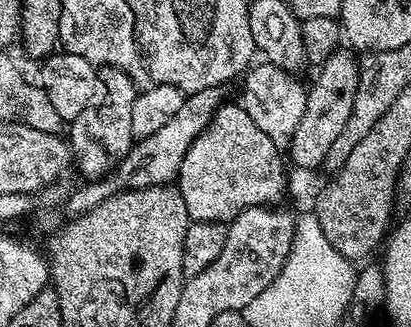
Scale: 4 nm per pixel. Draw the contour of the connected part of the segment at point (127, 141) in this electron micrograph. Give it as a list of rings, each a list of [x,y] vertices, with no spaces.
[[[112,66],[98,67],[97,73],[101,97],[94,104],[87,106],[85,112],[81,112],[81,116],[69,123],[73,166],[74,169],[79,169],[84,174],[83,178],[87,180],[113,174],[136,141],[133,136],[133,104],[137,93],[135,82],[128,74]]]

